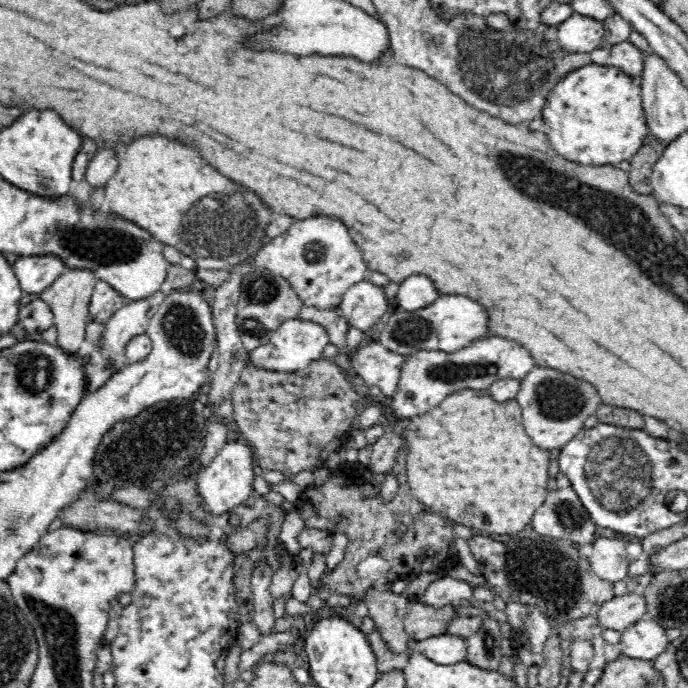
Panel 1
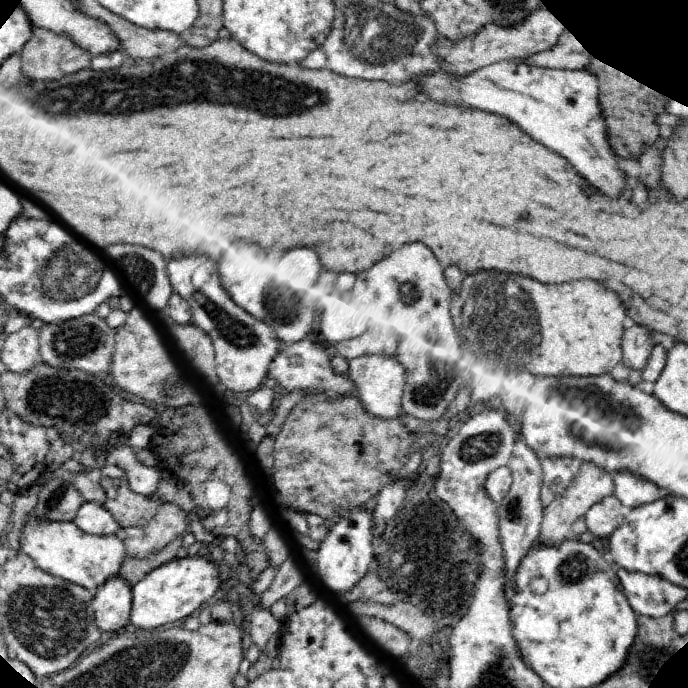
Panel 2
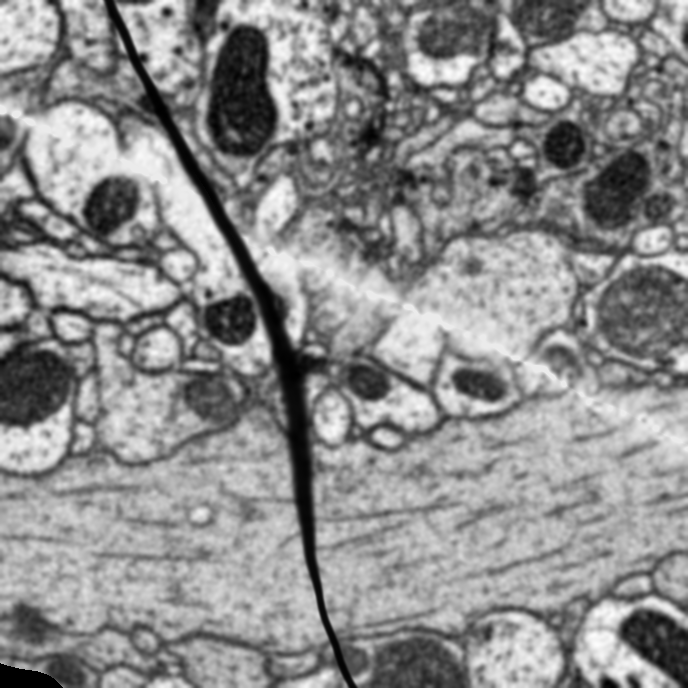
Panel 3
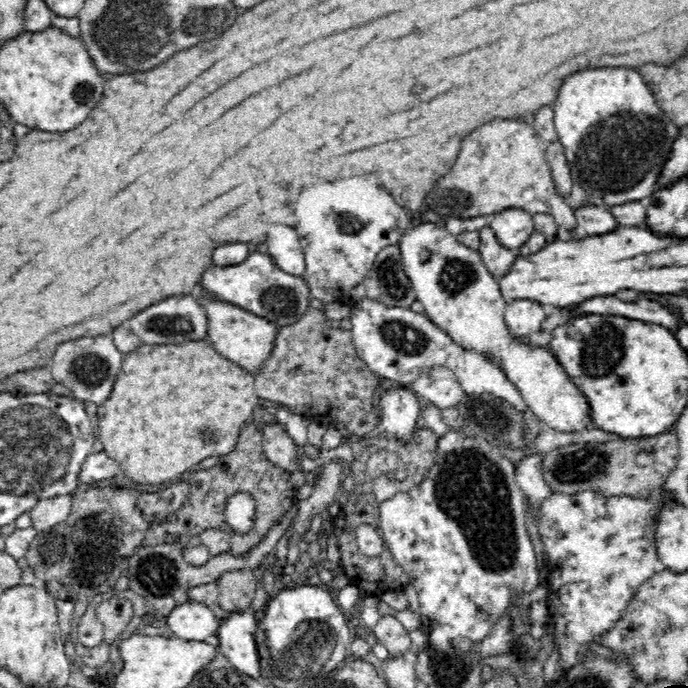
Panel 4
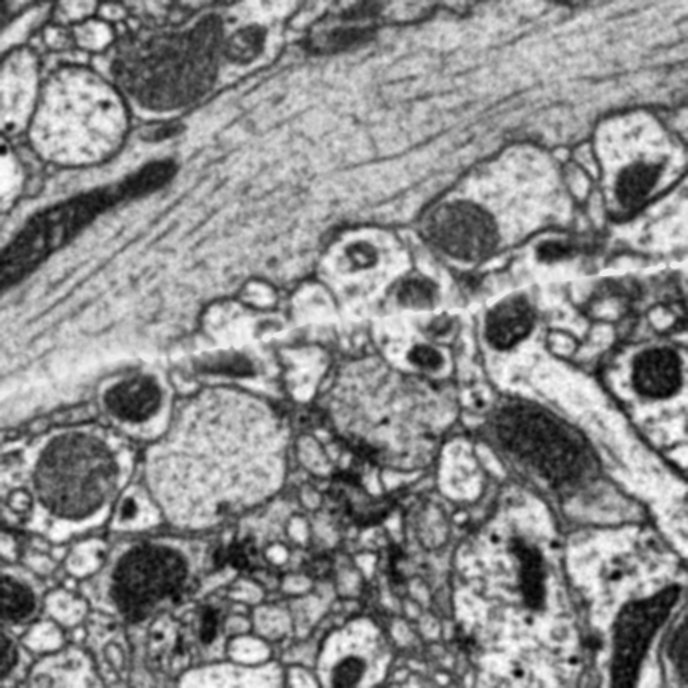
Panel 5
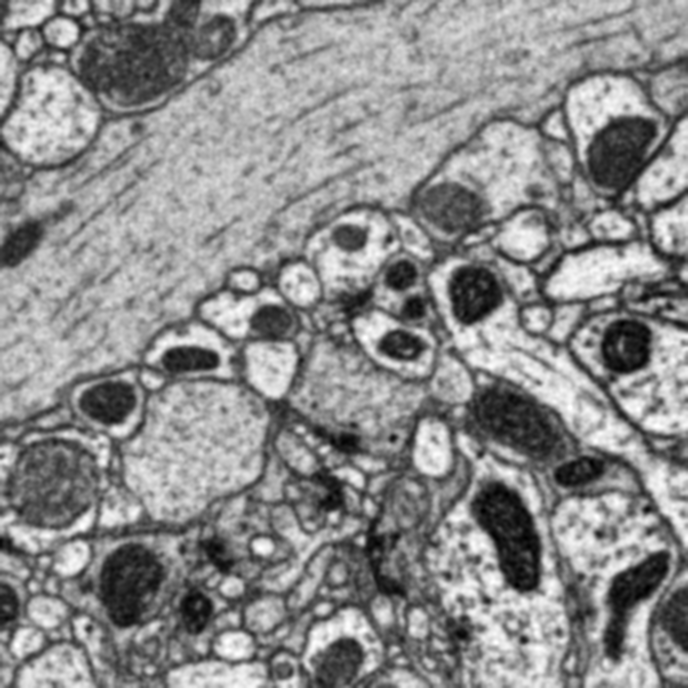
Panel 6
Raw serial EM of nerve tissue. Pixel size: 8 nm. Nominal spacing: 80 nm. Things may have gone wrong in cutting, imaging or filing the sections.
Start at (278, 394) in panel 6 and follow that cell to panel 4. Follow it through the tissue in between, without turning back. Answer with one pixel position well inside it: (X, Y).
(241, 336)

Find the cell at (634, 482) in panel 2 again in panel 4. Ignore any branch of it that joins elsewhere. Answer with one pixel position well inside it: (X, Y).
(597, 220)

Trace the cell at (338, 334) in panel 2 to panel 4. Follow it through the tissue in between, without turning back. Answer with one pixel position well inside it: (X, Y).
(283, 246)

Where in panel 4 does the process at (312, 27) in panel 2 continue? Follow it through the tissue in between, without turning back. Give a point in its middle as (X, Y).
(46, 81)

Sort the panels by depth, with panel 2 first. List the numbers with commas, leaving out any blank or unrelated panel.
2, 1, 5, 6, 3, 4

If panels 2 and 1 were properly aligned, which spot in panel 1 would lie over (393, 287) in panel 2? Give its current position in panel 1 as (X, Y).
(329, 258)

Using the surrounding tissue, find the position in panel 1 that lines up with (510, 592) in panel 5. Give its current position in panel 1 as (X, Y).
(186, 594)

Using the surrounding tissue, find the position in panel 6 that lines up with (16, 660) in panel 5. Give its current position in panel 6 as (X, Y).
(9, 667)

